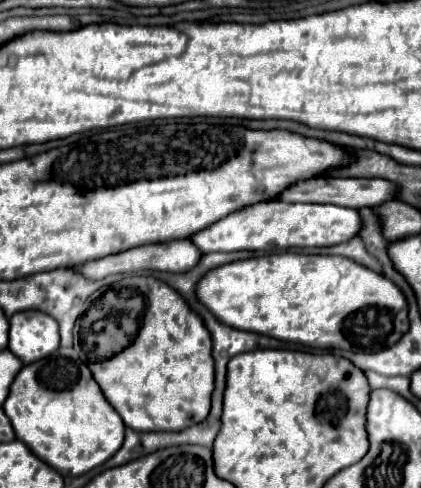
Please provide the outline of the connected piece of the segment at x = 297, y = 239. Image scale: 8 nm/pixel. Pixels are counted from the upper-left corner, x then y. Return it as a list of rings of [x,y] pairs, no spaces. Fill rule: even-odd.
[[[268,201],[248,205],[226,219],[198,231],[192,235],[192,243],[202,253],[214,251],[270,251],[270,249],[290,249],[290,247],[332,247],[346,243],[358,235],[362,229],[362,219],[356,209],[338,205],[304,205],[304,203],[284,203]]]

